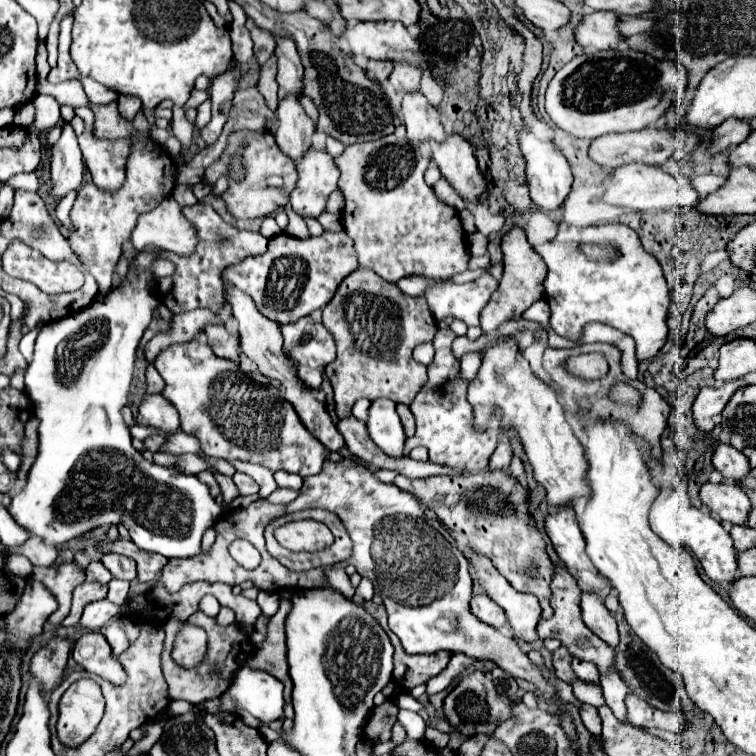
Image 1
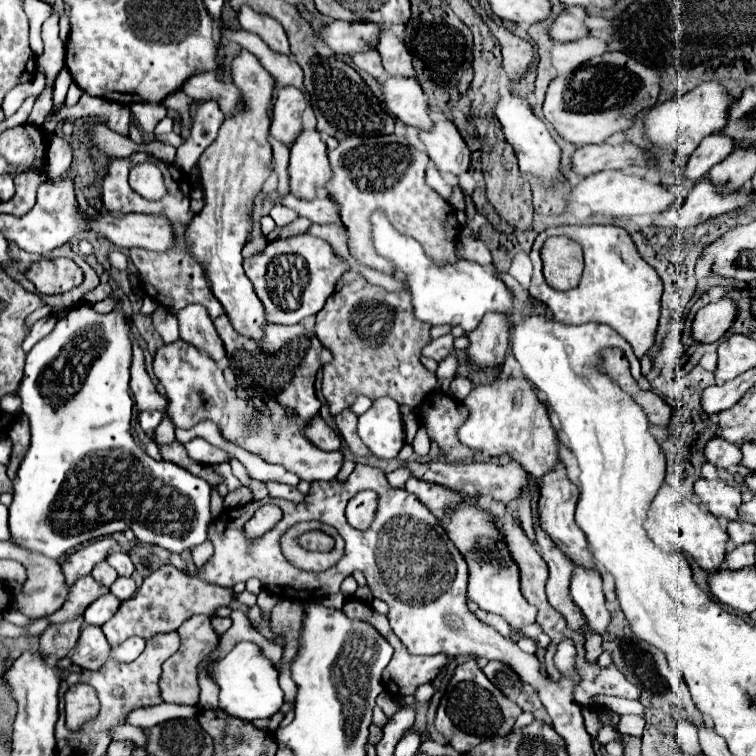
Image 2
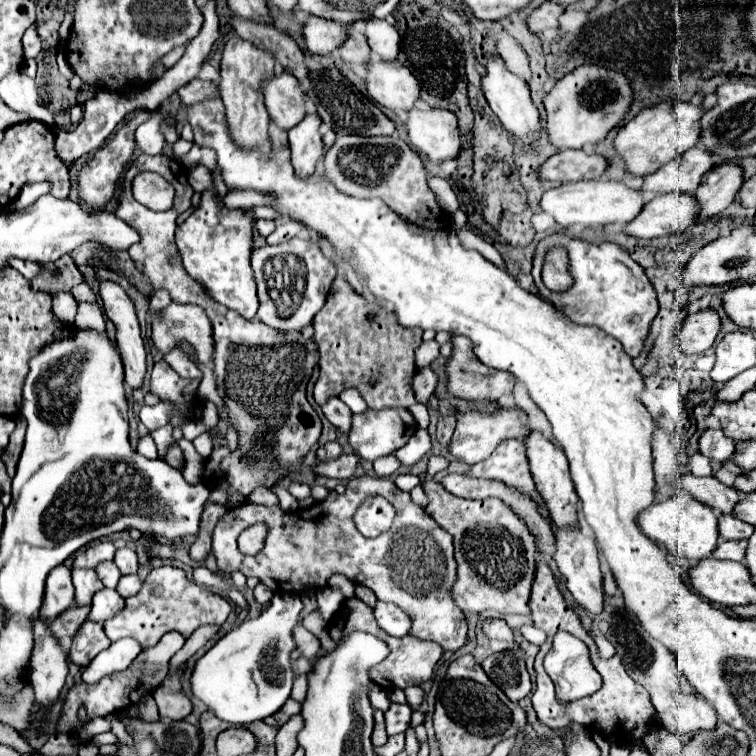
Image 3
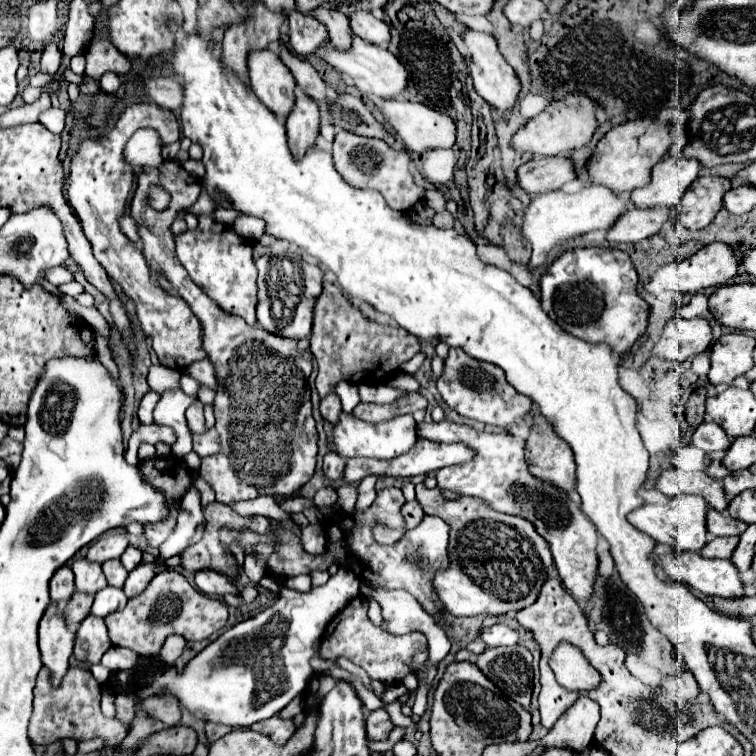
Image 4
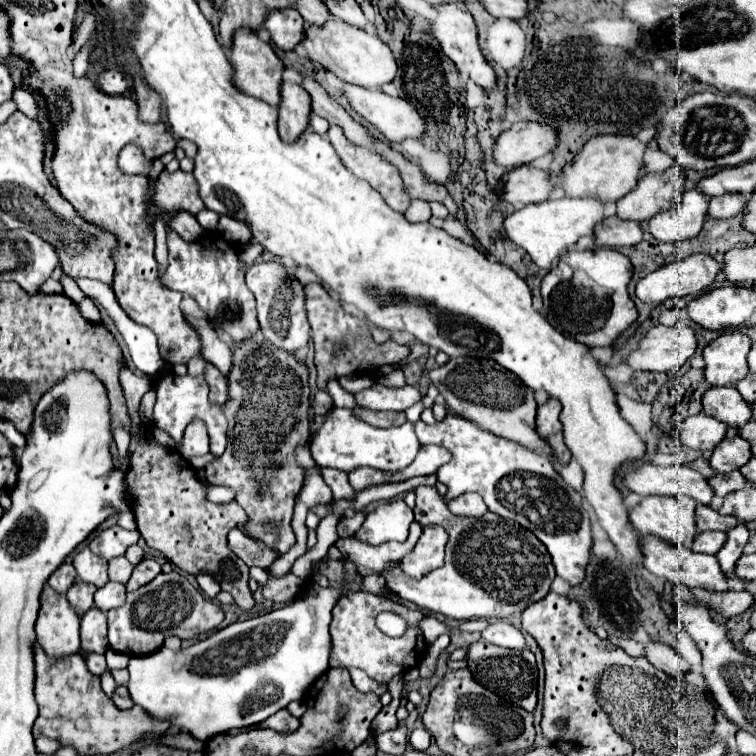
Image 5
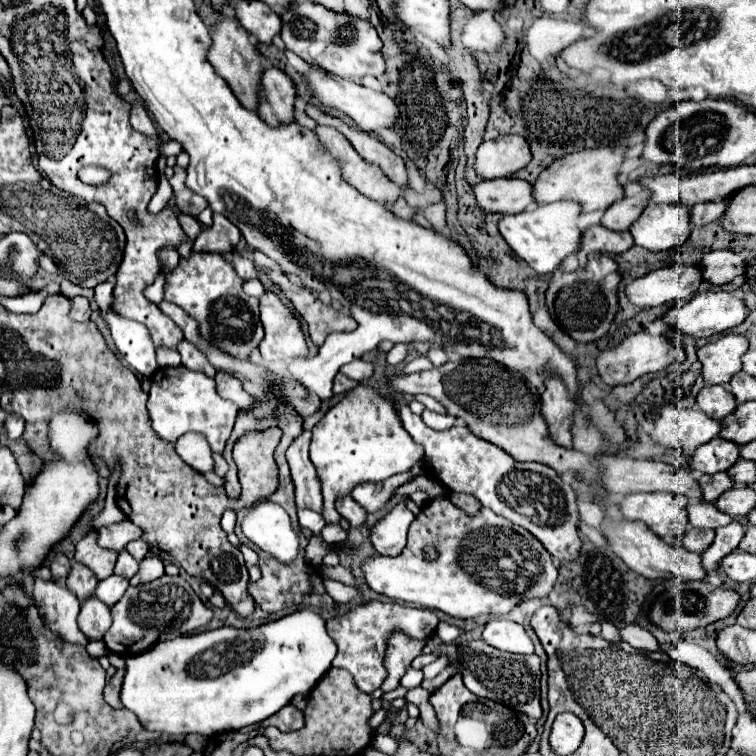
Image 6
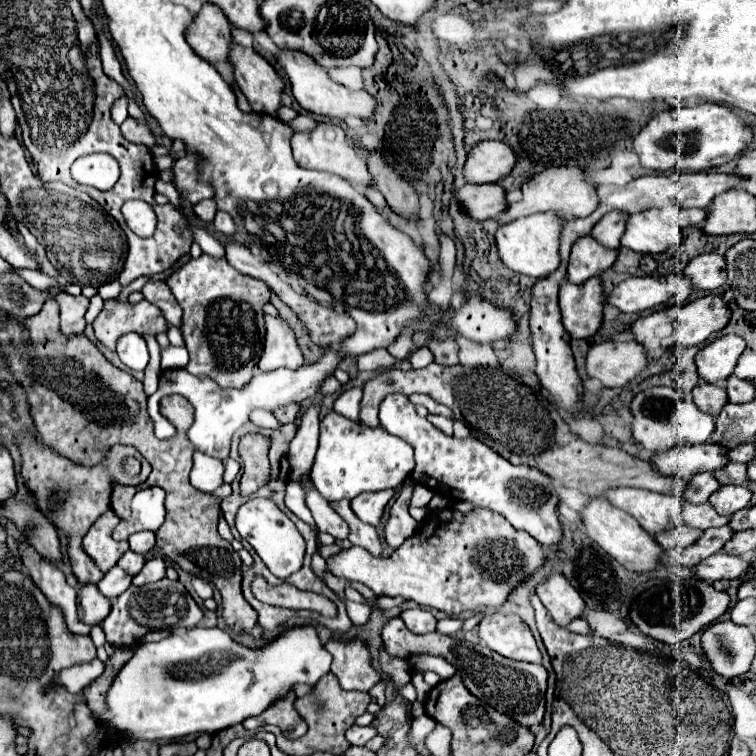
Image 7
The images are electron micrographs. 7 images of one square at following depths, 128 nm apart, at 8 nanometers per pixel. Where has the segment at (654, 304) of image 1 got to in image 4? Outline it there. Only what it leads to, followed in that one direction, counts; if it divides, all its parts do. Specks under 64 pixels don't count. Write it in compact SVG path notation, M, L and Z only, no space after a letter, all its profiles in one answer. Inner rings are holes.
M576 248L552 262L540 280L544 312L568 334L588 342L604 342L614 352L626 352L648 324L648 304L636 292L638 274L628 254L612 248ZM608 290L608 308L604 292Z

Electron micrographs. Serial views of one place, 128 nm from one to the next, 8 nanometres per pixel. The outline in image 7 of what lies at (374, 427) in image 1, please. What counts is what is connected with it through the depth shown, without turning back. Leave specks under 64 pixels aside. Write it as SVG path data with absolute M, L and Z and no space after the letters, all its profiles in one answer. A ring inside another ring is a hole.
M330 412L324 416L324 420L320 422L320 446L316 452L316 462L312 466L312 482L318 488L318 492L328 500L328 502L338 501L342 499L352 500L356 498L360 492L378 492L378 490L386 490L392 488L396 490L414 470L414 452L412 446L408 442L404 442L398 436L388 434L382 428L368 428L360 422L350 422L348 418Z

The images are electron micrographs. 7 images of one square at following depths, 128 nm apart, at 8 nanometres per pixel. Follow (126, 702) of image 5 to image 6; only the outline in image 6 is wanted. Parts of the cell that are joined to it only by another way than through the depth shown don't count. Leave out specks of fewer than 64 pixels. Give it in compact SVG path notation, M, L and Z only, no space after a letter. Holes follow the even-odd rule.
M118 668L116 674L108 680L108 684L106 684L106 688L104 688L104 700L106 700L106 704L112 706L112 708L122 708L118 694L120 694L120 686L122 686L124 672L126 672L124 668Z

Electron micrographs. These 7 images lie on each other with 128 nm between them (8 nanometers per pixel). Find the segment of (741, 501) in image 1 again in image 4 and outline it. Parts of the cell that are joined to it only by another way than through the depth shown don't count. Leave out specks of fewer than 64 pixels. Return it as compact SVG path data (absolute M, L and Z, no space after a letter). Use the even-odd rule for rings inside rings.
M670 468L660 472L660 476L654 482L654 488L666 496L698 494L706 500L708 506L716 510L724 510L728 506L722 482L712 480L704 472L684 472L678 468Z

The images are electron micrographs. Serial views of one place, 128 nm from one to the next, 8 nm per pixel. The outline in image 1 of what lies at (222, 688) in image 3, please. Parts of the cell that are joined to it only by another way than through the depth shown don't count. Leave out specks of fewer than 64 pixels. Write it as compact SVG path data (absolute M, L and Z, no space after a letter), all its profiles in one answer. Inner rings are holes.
M244 662L234 672L226 694L232 698L236 712L246 710L260 722L270 724L272 720L278 720L282 716L282 690L284 686L278 678Z

